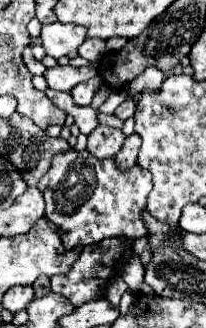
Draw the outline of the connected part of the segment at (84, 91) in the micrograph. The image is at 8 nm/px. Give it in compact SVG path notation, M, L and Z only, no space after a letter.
M95 76L93 80L87 80L87 82L83 82L83 84L77 84L77 86L71 90L73 102L75 102L77 106L89 106L93 94L97 92L97 88L99 88L101 84L103 84L101 76Z

